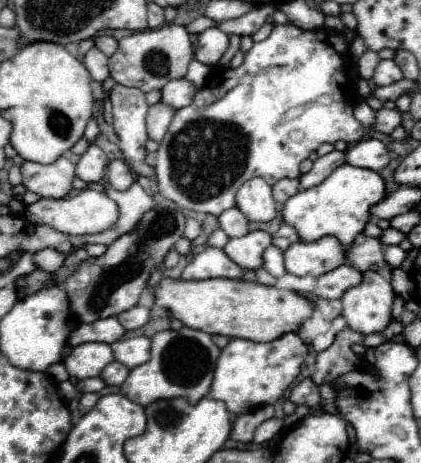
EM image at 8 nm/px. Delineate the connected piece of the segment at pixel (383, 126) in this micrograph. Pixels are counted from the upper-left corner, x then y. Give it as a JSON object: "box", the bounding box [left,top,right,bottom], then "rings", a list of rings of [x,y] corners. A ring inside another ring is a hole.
{"box":[370,110,402,134],"rings":[[[378,110],[376,112],[376,122],[372,124],[370,130],[374,132],[382,132],[382,134],[390,134],[396,126],[400,126],[400,120],[402,120],[402,112],[400,110]]]}

